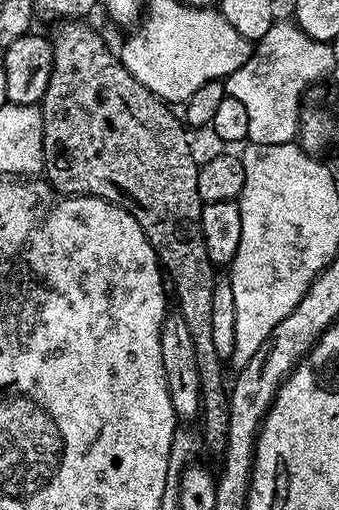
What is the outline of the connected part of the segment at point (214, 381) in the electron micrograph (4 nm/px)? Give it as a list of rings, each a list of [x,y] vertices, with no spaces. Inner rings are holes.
[[[60,20],[55,23],[50,41],[53,50],[53,66],[50,72],[49,86],[45,90],[44,99],[39,103],[41,114],[44,116],[42,124],[42,148],[44,149],[44,168],[43,177],[48,181],[52,188],[60,194],[88,194],[91,198],[105,198],[108,202],[113,202],[116,206],[121,206],[123,210],[129,210],[138,220],[146,240],[154,248],[156,258],[160,261],[163,273],[170,279],[170,290],[176,298],[174,302],[175,309],[186,320],[186,329],[190,331],[190,340],[194,340],[194,356],[198,360],[198,372],[200,373],[200,417],[199,425],[204,425],[203,433],[227,435],[230,428],[230,404],[228,403],[228,394],[226,393],[226,382],[224,386],[224,374],[220,371],[222,361],[218,356],[217,349],[213,345],[213,293],[215,282],[218,279],[217,267],[212,265],[210,256],[206,252],[206,240],[202,236],[202,220],[200,219],[201,200],[198,196],[198,158],[192,155],[192,146],[188,143],[189,131],[185,123],[179,117],[172,115],[173,107],[165,102],[163,98],[158,97],[154,92],[145,88],[138,79],[124,67],[124,63],[104,43],[104,38],[96,30],[91,30],[84,20]]]

